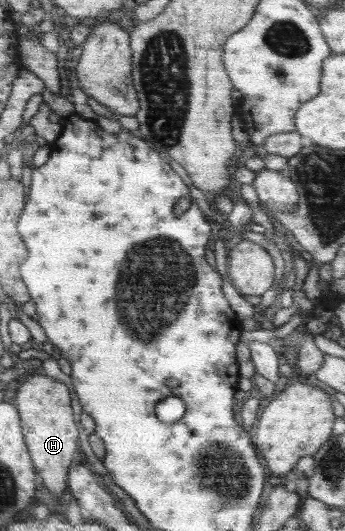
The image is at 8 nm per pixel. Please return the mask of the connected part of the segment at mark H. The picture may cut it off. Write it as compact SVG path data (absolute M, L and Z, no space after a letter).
M44 375L33 376L16 392L20 427L28 449L32 449L32 461L40 469L42 483L56 495L66 489L68 467L72 465L74 451L78 451L78 429L70 407L70 391L64 383Z

